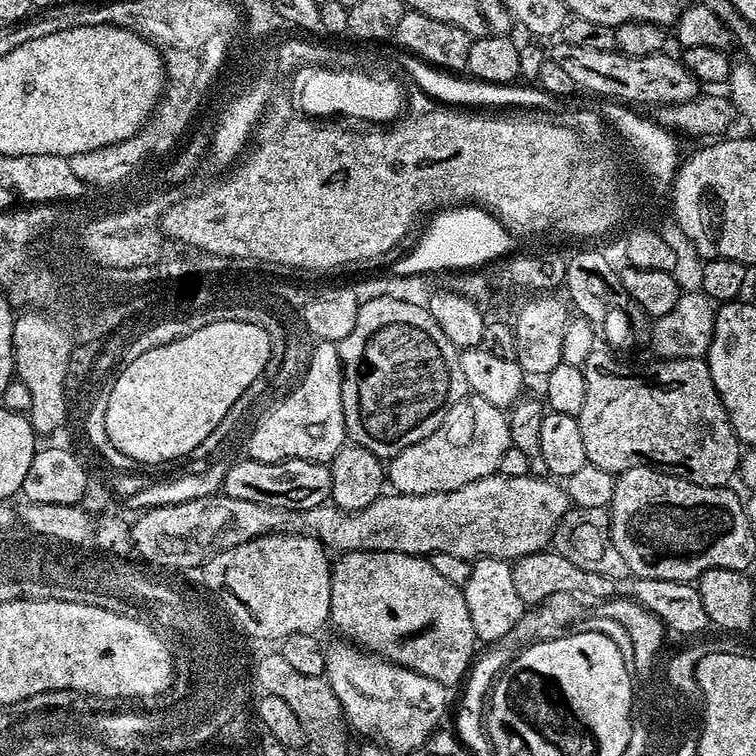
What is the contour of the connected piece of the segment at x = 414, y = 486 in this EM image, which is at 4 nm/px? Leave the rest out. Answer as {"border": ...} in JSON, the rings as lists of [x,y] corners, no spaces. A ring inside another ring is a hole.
{"border":[[[464,394],[454,404],[443,413],[434,434],[422,438],[422,442],[414,442],[414,446],[406,446],[406,450],[387,461],[386,480],[393,493],[421,496],[458,490],[458,486],[491,476],[499,469],[502,454],[511,445],[505,409],[490,406],[486,398],[471,394]]]}

